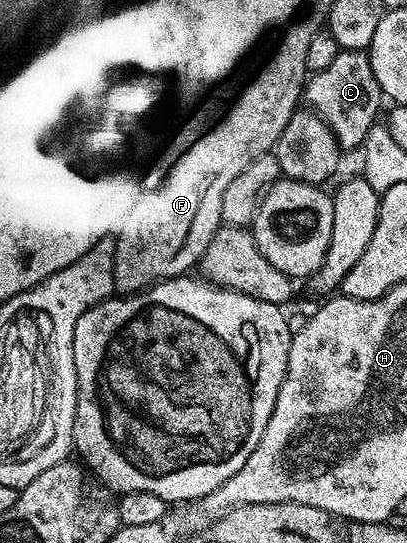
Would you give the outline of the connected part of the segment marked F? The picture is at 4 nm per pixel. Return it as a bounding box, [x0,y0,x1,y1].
[113,26,325,296]

